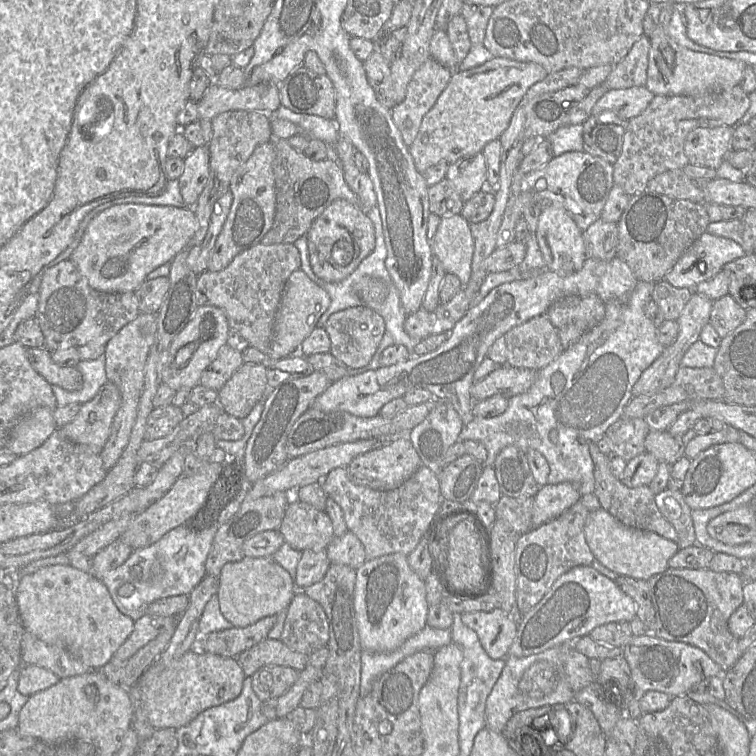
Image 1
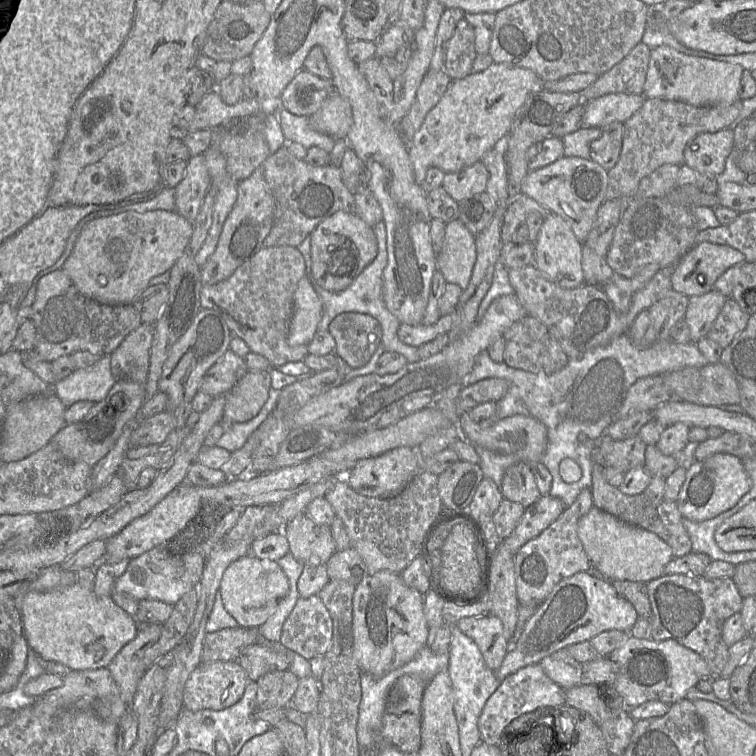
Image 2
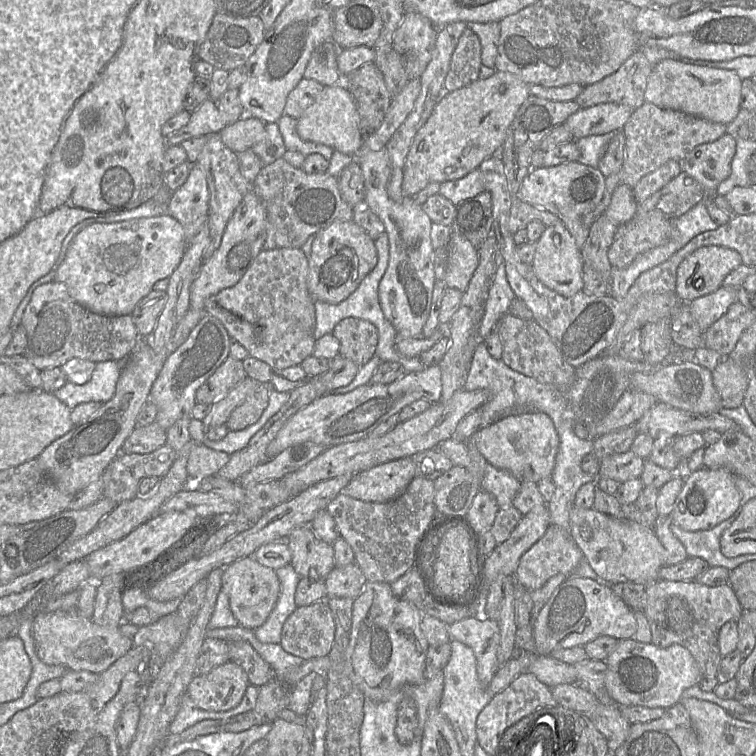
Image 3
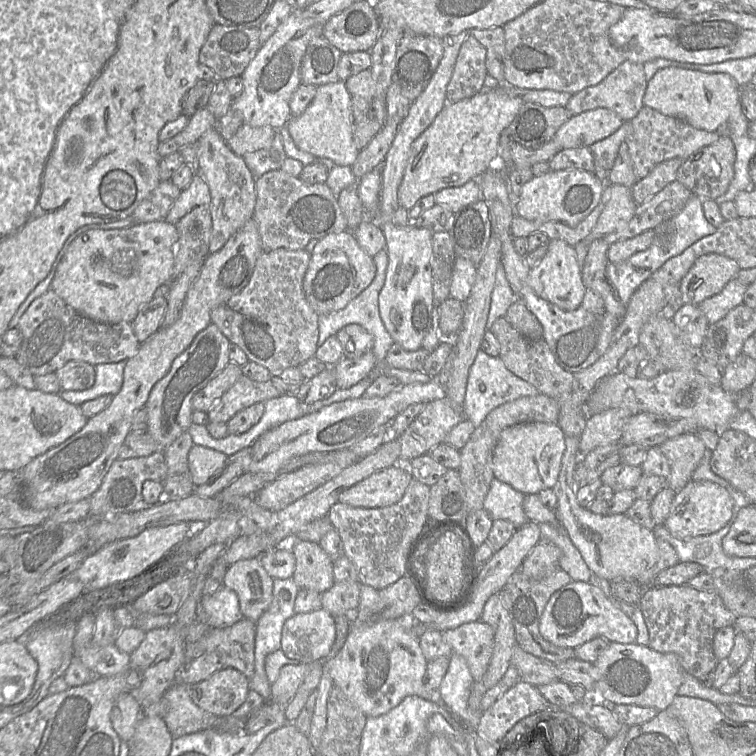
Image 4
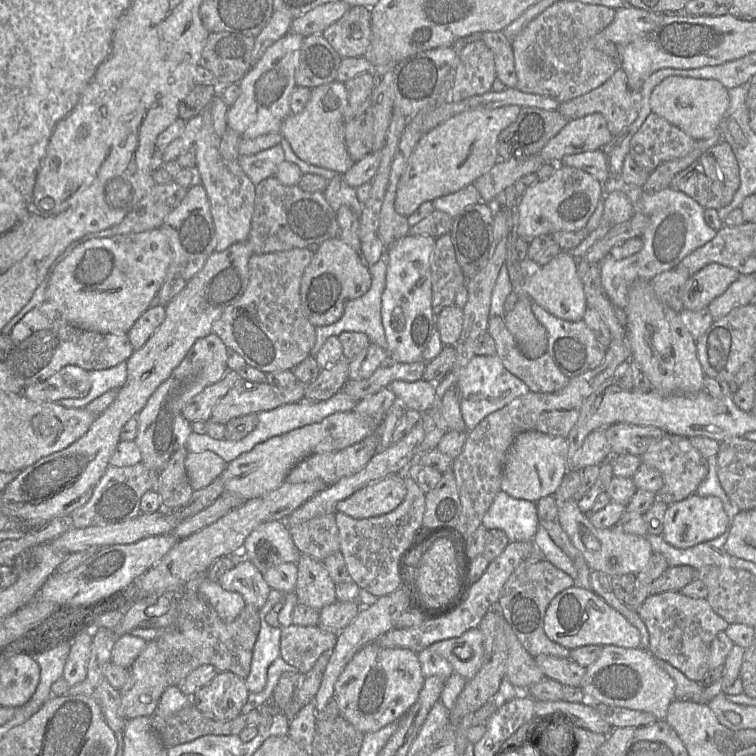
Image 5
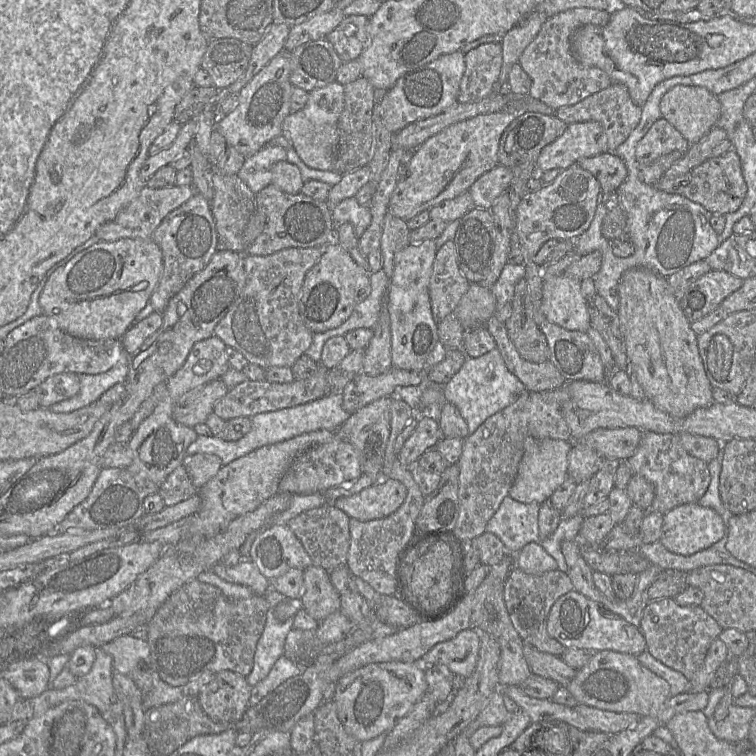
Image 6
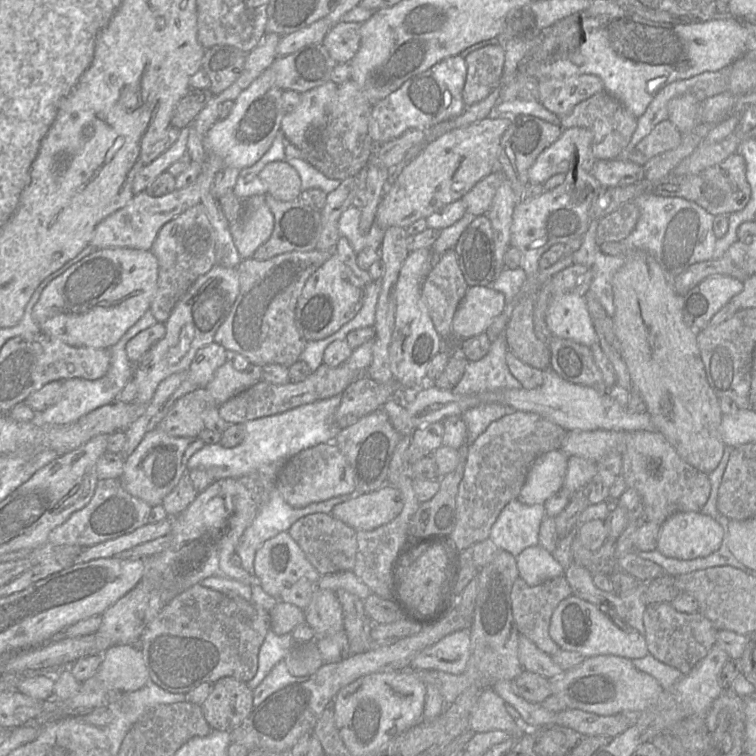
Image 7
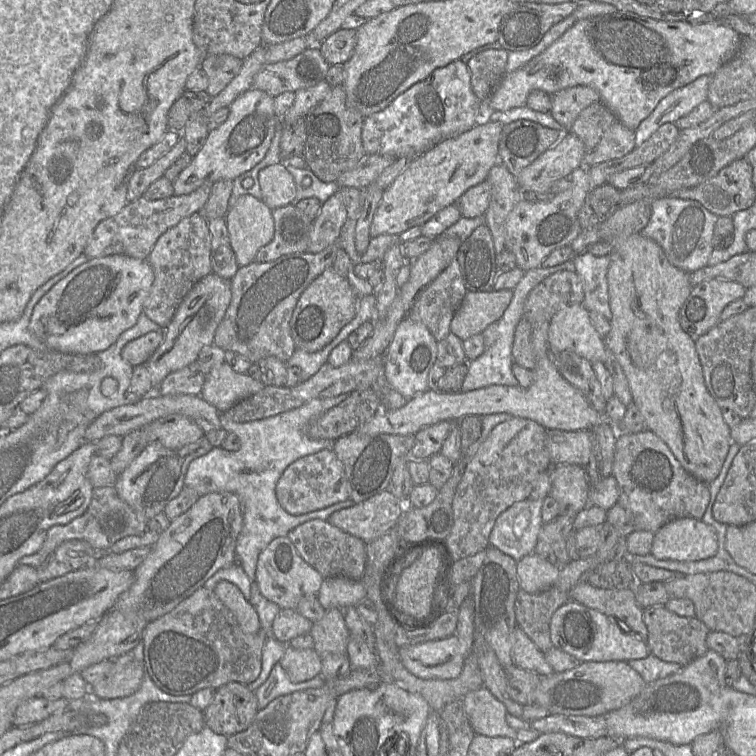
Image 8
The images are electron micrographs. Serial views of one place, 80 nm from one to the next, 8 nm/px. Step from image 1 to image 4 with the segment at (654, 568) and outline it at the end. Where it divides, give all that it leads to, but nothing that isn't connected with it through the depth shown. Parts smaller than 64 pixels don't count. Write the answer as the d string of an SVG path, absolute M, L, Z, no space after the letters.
M567 436L565 444L559 479L553 488L557 496L556 515L561 527L594 574L609 581L632 578L638 582L640 576L659 559L659 549L653 531L634 522L626 514L599 515L581 507L576 499L580 483L574 480L574 470L580 458L580 438Z

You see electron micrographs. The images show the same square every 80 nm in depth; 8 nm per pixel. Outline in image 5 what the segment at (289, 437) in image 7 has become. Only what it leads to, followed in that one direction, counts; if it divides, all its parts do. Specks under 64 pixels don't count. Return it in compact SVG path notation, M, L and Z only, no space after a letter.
M342 390L330 398L322 401L308 400L306 398L303 398L298 402L285 404L272 410L261 411L257 413L258 421L256 427L240 440L233 441L225 439L213 439L207 433L196 434L192 432L188 436L184 447L189 453L212 451L220 456L226 463L228 463L237 458L242 453L251 450L255 445L264 442L272 437L288 433L294 429L301 428L309 424L320 422L325 417L336 412L352 411L357 403L358 402L353 400Z

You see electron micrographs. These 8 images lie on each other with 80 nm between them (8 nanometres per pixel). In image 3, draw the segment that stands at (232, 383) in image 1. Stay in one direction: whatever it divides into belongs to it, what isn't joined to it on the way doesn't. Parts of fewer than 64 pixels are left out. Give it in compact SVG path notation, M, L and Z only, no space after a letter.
M262 383L257 386L243 404L232 411L225 423L228 429L239 431L256 423L268 405L270 391L270 383Z

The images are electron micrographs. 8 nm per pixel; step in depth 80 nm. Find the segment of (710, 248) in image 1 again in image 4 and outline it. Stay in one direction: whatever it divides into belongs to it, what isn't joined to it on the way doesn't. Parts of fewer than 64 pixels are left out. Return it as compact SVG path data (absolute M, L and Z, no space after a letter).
M710 253L699 257L680 281L683 303L698 305L718 294L739 270L735 260L720 254Z

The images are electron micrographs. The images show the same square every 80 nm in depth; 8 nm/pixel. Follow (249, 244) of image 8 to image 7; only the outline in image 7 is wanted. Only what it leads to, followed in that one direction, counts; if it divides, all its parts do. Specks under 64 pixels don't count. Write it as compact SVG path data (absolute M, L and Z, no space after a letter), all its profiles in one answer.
M255 195L244 202L241 218L230 224L230 232L241 260L253 258L257 248L271 236L274 216L264 195Z

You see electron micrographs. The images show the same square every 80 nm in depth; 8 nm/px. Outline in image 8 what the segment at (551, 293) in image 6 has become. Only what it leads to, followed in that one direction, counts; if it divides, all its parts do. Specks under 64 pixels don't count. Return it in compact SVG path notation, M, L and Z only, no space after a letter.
M582 304L561 308L552 317L548 329L549 343L557 351L569 350L590 362L606 359L606 344Z

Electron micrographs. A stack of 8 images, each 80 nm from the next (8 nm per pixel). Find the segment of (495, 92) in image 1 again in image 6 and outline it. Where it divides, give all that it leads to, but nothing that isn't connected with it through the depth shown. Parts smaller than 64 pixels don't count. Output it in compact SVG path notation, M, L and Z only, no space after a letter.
M508 111L480 114L452 124L427 139L414 150L408 164L402 166L388 212L409 221L420 212L468 191L478 177L498 164L500 138L517 116L518 112Z

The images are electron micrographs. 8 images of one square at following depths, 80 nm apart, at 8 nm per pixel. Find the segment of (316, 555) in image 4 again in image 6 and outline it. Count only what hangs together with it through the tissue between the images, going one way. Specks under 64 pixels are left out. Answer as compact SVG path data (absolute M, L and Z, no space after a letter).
M312 564L303 570L301 607L318 622L341 608L340 595L333 586L329 572Z

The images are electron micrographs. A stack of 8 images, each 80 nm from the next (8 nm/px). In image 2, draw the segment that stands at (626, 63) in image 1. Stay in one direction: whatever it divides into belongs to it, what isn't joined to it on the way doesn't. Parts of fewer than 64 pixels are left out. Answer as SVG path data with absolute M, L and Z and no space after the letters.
M642 41L609 71L580 93L582 102L589 102L613 93L643 94L651 49Z

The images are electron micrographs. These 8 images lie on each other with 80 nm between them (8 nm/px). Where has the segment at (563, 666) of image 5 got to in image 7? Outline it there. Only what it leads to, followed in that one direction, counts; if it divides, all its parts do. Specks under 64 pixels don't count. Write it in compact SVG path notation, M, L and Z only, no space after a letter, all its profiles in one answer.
M519 633L518 659L523 670L537 673L547 679L560 676L562 670L551 655L540 650L531 640Z

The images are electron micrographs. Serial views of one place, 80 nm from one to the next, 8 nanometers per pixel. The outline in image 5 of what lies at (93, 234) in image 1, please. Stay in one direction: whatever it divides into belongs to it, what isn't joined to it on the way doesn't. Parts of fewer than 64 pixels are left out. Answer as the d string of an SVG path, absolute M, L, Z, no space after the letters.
M160 228L141 233L93 238L77 246L50 276L45 301L54 304L72 325L99 333L127 333L149 308L164 283L171 262L168 240Z

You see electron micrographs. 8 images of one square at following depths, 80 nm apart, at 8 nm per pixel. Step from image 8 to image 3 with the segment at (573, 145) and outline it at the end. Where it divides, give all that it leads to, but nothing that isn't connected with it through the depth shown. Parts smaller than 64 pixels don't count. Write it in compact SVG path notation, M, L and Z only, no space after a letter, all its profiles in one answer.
M602 103L579 108L563 125L572 133L573 141L591 135L622 130L633 109L616 103Z

